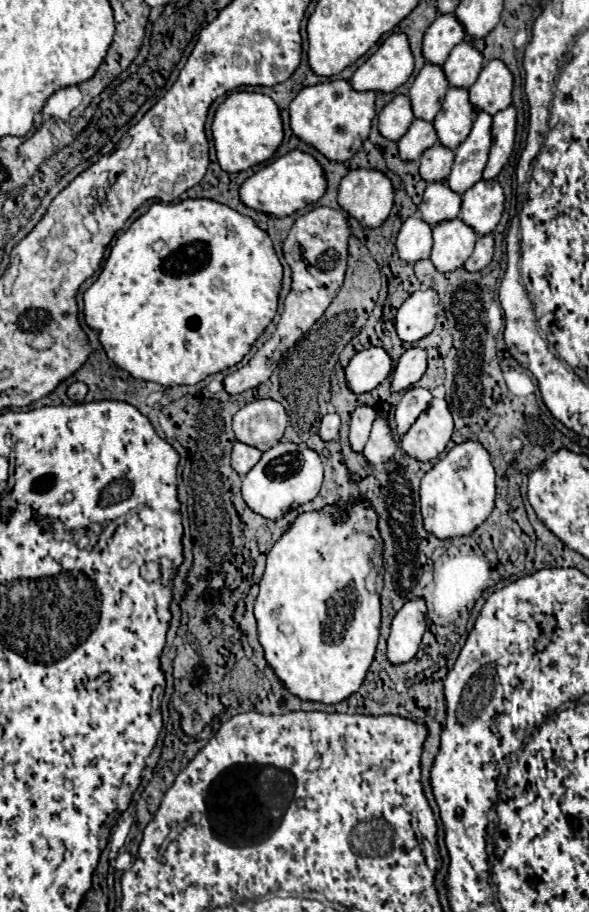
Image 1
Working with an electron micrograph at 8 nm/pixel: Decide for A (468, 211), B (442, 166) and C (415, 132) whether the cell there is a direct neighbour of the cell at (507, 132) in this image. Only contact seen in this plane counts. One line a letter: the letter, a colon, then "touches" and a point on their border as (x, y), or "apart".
A: touches (490, 180)
B: apart
C: apart

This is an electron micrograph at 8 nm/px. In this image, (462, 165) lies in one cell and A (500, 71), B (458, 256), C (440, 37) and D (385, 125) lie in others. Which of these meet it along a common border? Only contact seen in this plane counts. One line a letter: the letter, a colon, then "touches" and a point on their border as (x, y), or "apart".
A: touches (484, 113)
B: apart
C: apart
D: apart

